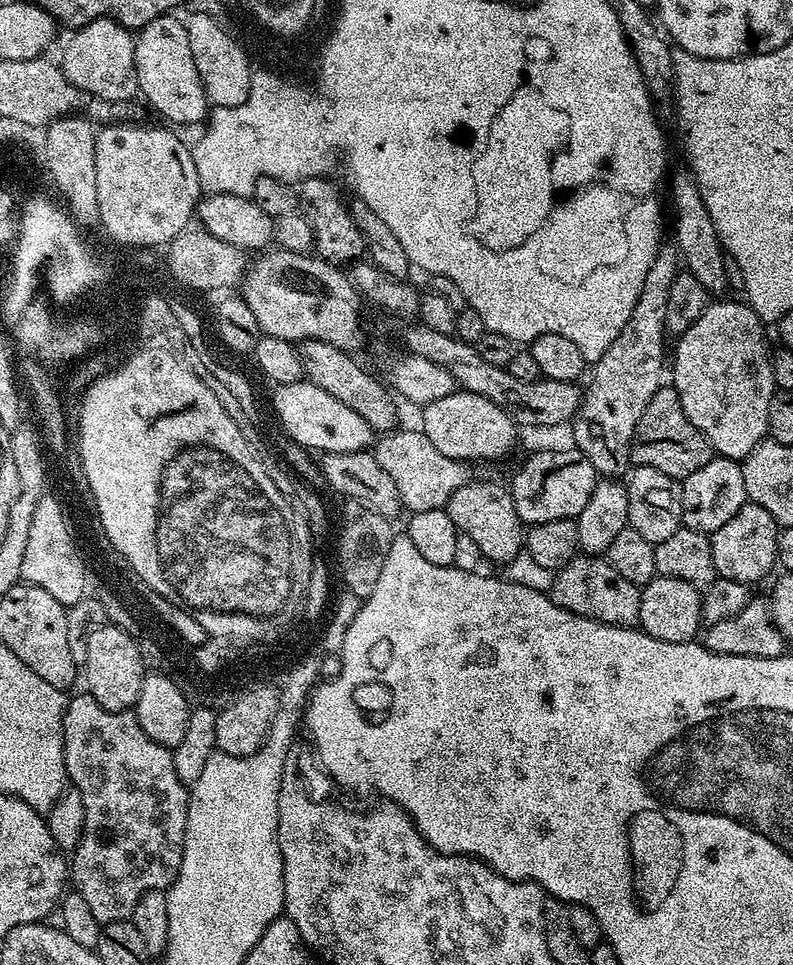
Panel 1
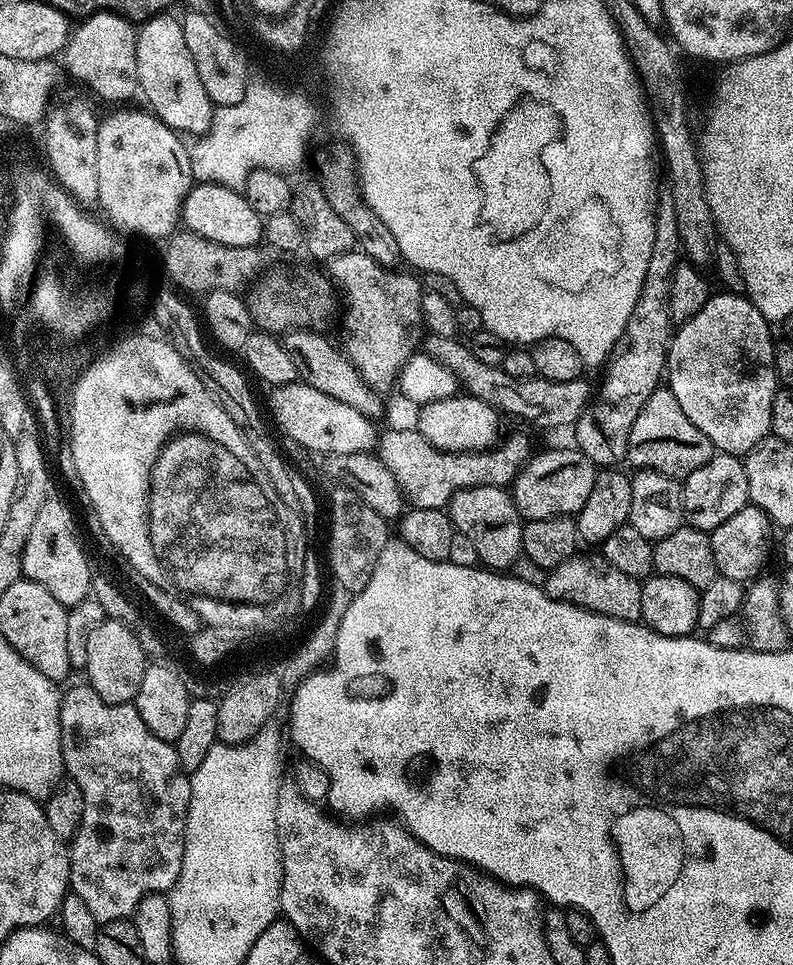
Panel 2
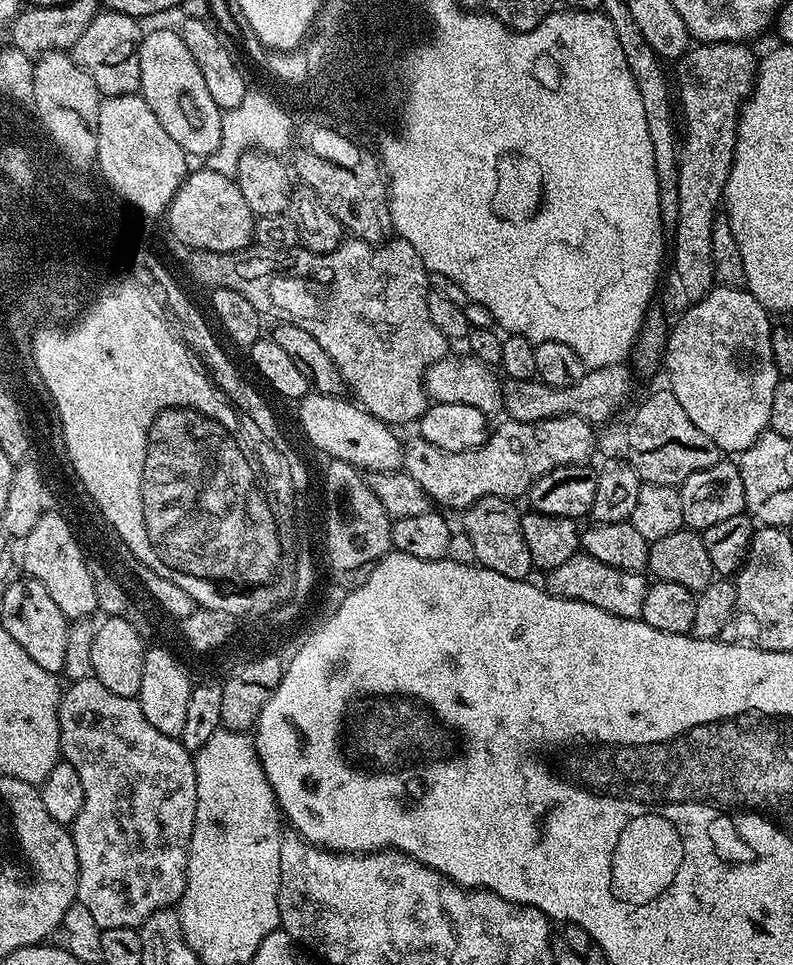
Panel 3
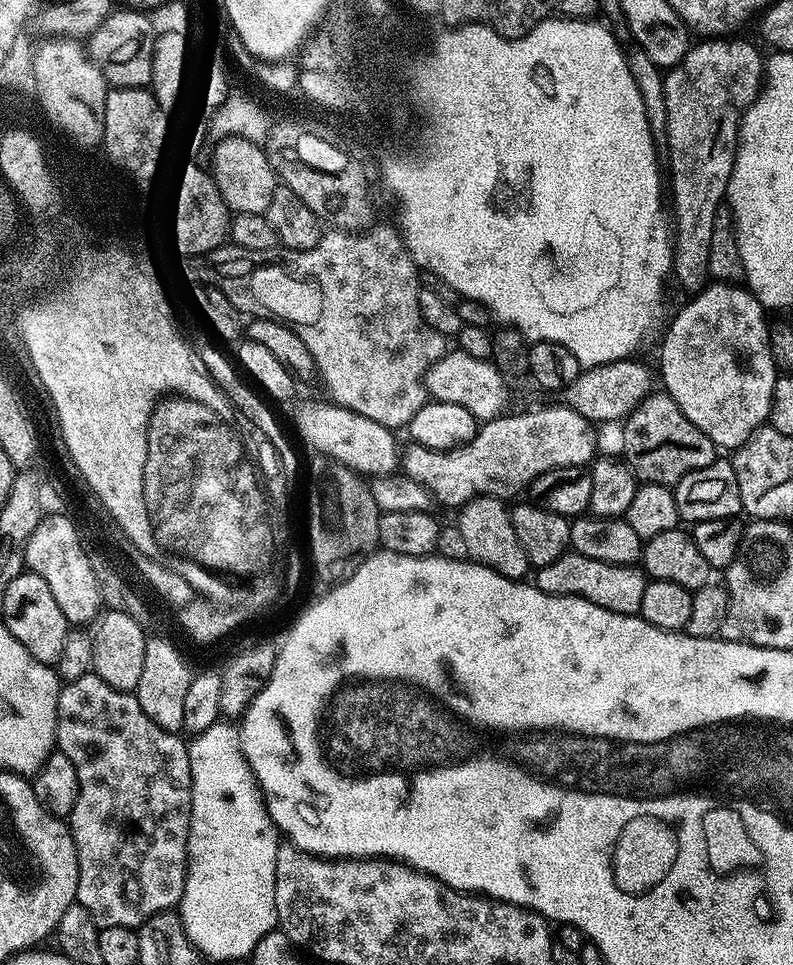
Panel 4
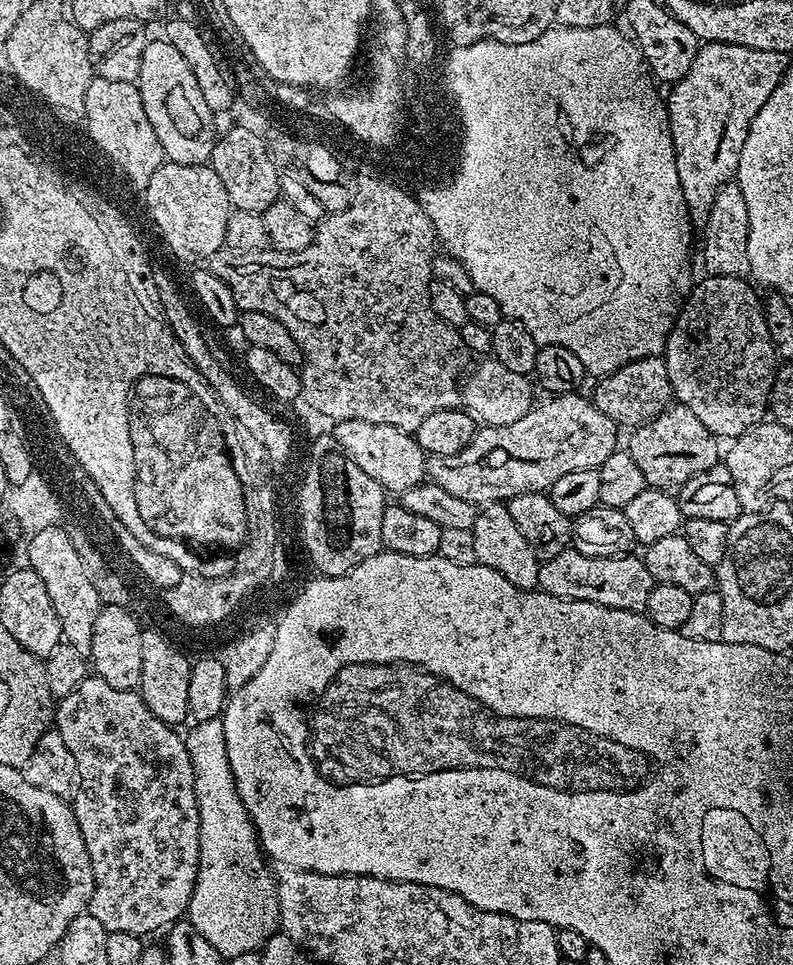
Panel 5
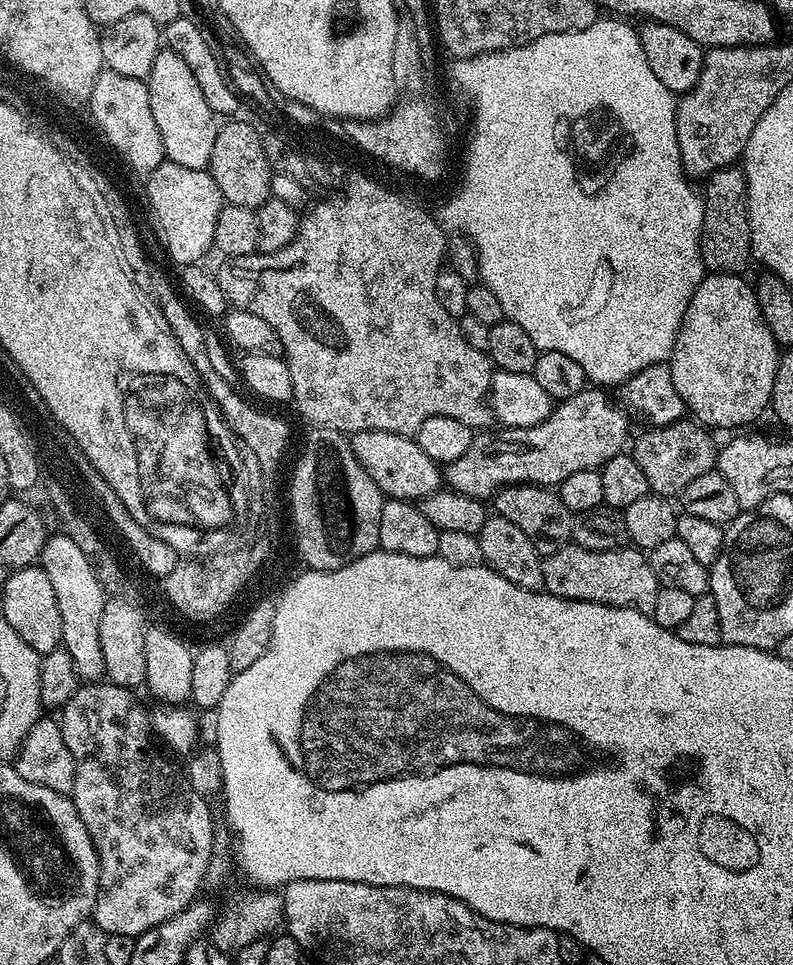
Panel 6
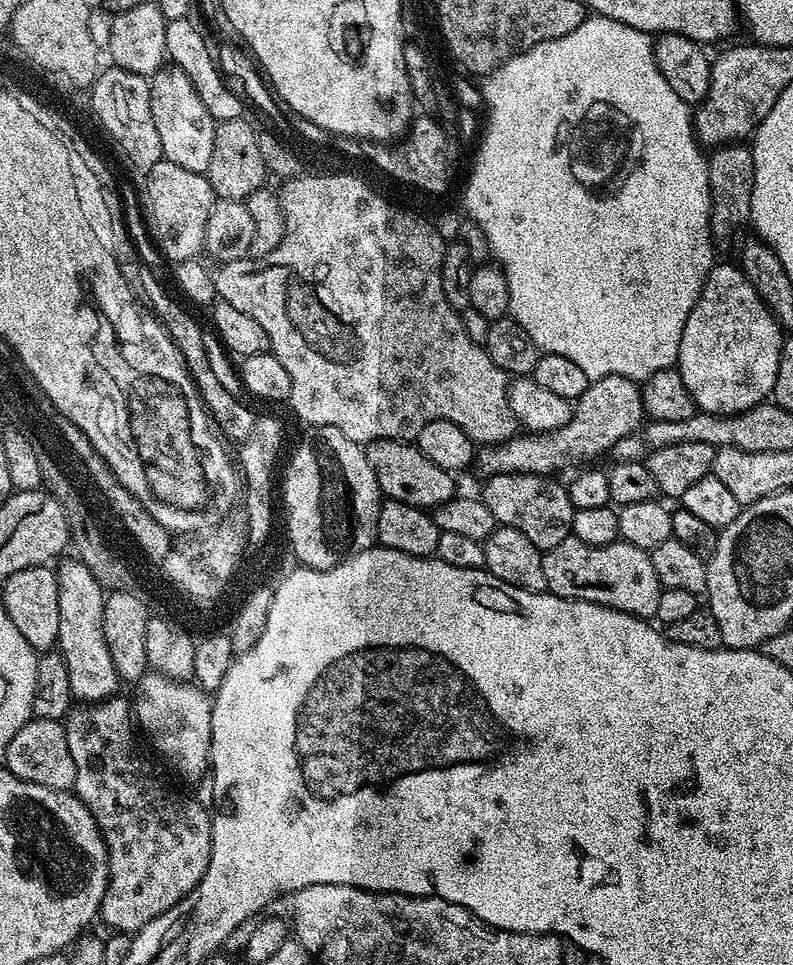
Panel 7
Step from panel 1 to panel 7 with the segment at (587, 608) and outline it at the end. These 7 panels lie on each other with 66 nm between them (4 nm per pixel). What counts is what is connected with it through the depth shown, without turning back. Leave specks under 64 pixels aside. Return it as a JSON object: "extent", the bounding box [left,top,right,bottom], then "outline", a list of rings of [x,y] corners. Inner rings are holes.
{"extent":[543,536,661,618],"outline":[[[567,536],[558,546],[543,553],[548,591],[567,600],[585,600],[641,618],[655,617],[661,594],[654,562],[645,549],[617,542],[606,546],[586,546],[577,536]]]}

